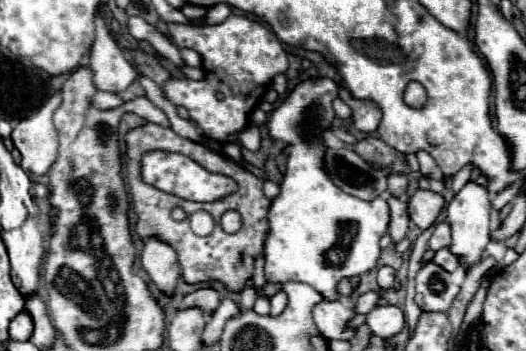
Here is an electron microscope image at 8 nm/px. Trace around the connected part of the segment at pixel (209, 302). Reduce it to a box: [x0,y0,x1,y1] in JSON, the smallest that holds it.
[182,288,220,312]

